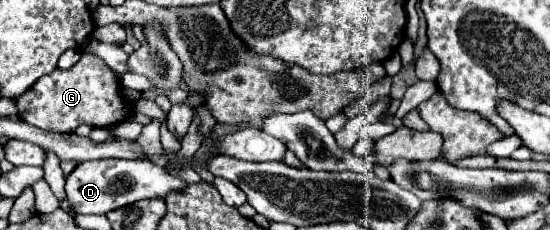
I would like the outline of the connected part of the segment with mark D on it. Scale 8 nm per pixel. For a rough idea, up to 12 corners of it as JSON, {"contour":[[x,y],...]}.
{"contour":[[151,160],[81,162],[65,178],[77,214],[165,198],[185,182]]}

